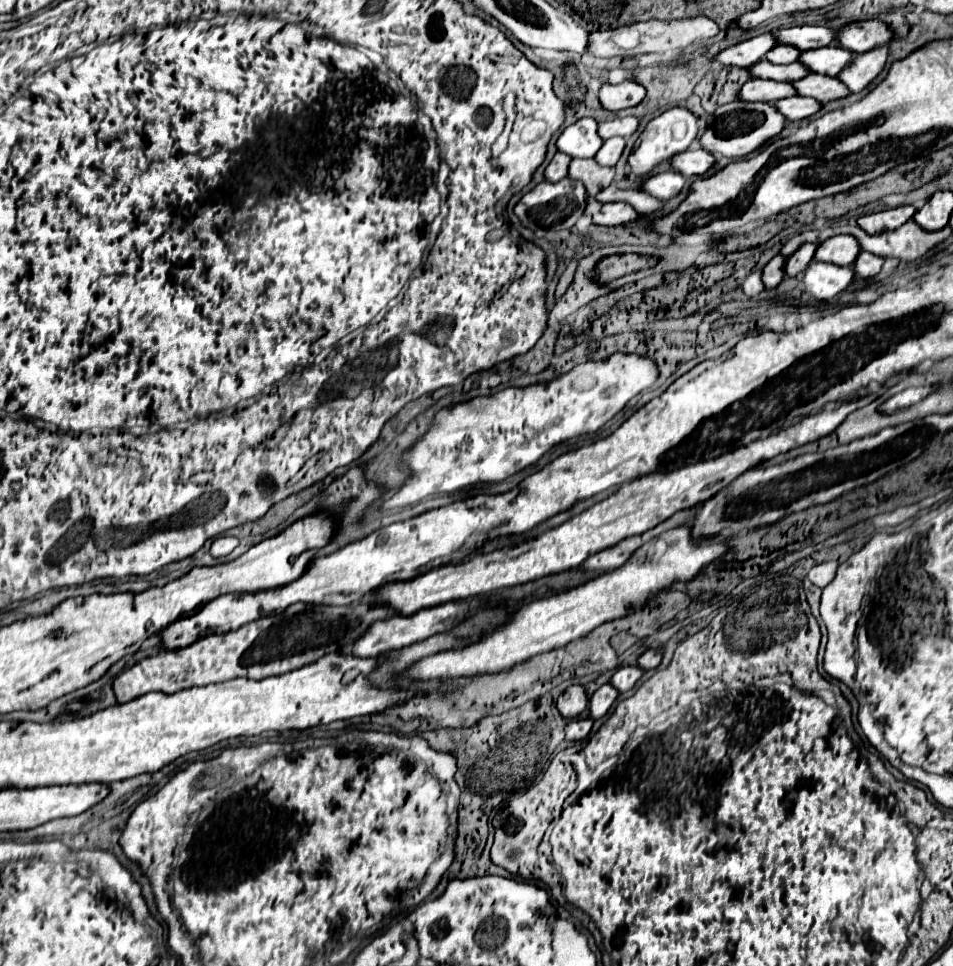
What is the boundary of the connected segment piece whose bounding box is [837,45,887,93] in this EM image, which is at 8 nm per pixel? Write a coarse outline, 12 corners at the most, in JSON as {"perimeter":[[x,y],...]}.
{"perimeter":[[887,47],[855,53],[853,65],[837,79],[857,93],[887,61]]}

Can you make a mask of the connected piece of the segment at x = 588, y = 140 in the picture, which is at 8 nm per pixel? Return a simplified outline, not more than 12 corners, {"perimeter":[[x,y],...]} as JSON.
{"perimeter":[[581,117],[555,145],[571,157],[595,157],[603,145],[597,121]]}

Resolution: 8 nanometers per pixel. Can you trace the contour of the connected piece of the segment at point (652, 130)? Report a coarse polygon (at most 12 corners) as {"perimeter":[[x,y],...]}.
{"perimeter":[[671,107],[647,123],[629,155],[635,175],[685,151],[695,115]]}

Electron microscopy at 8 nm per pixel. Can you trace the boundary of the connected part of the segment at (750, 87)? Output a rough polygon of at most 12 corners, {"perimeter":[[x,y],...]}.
{"perimeter":[[751,79],[741,101],[777,101],[795,95],[789,83]]}

